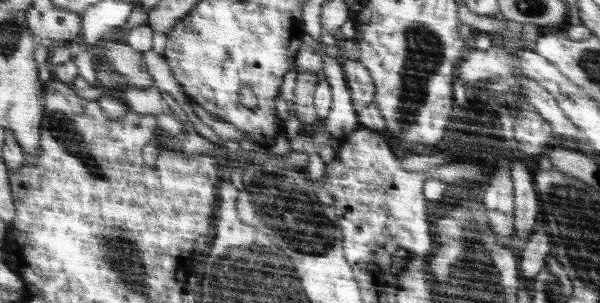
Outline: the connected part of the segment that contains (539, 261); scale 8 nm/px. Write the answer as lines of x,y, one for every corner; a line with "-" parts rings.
539,220
536,226
537,234
531,234
525,249
521,252
520,276
525,282
539,274
539,270
545,266
545,258
551,250
551,238
549,238
549,234
545,234
547,226
543,224
543,220

